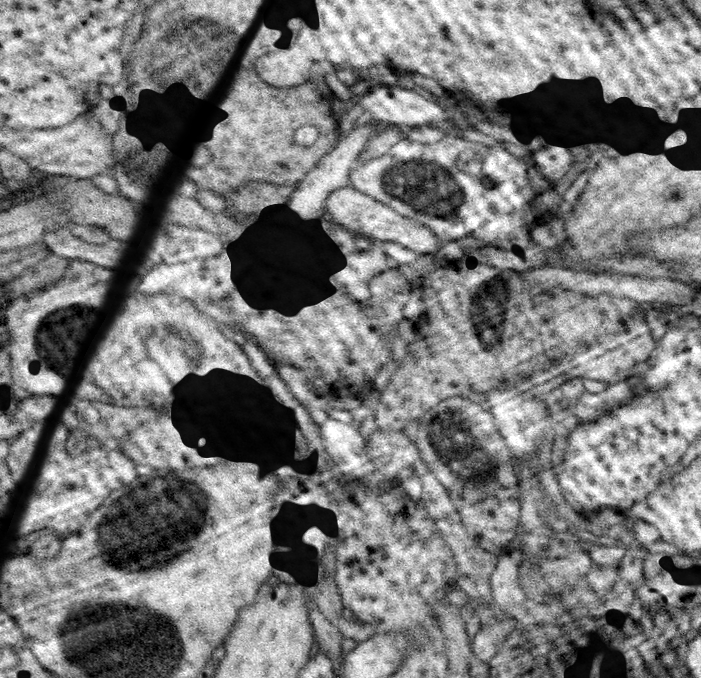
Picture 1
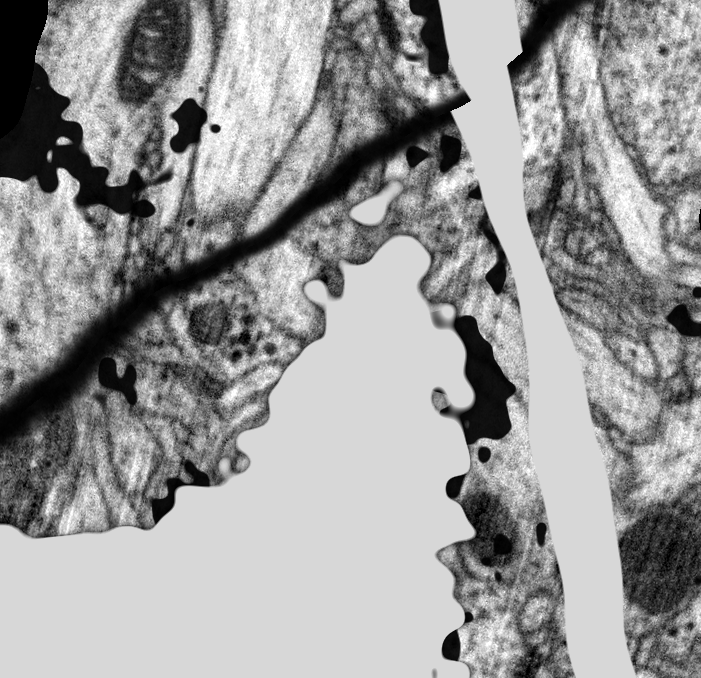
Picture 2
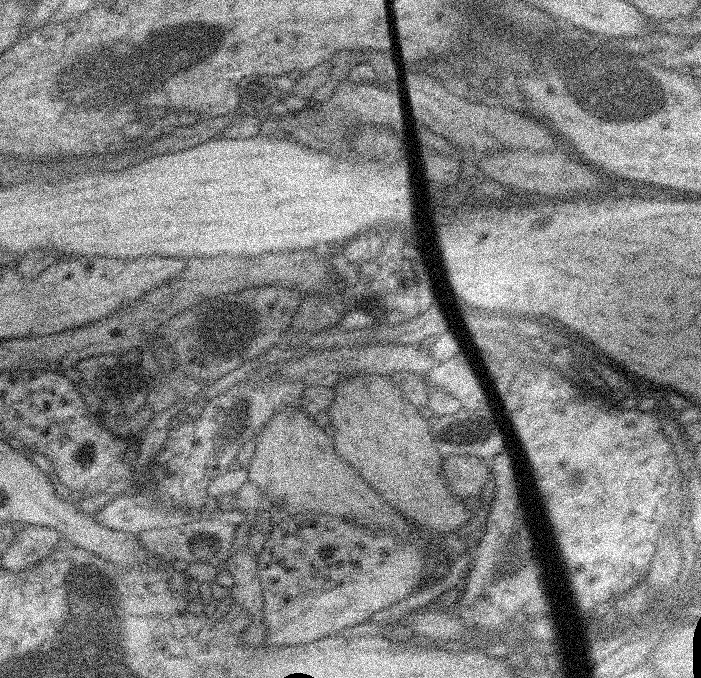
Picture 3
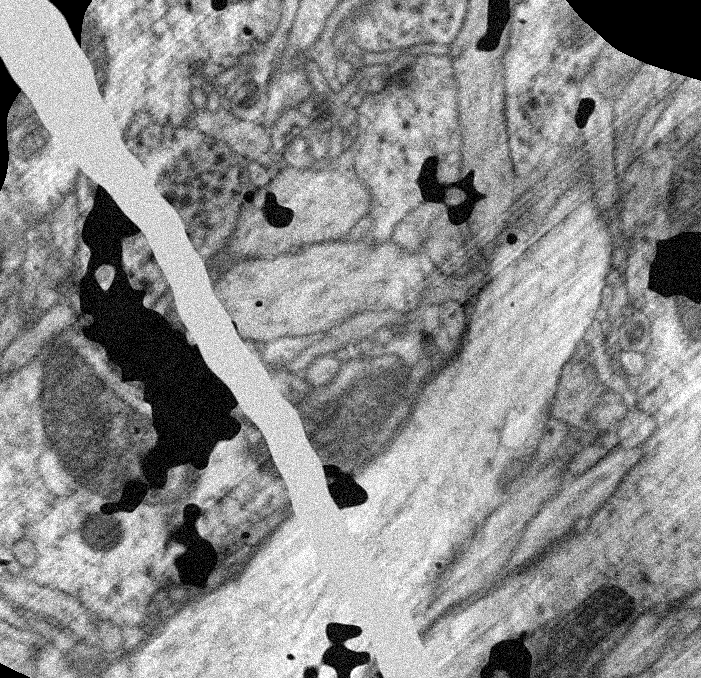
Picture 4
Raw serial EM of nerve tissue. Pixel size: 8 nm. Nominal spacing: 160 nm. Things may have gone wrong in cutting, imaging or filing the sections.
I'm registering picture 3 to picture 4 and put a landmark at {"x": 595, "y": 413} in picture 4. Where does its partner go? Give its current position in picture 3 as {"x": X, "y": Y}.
{"x": 343, "y": 91}

